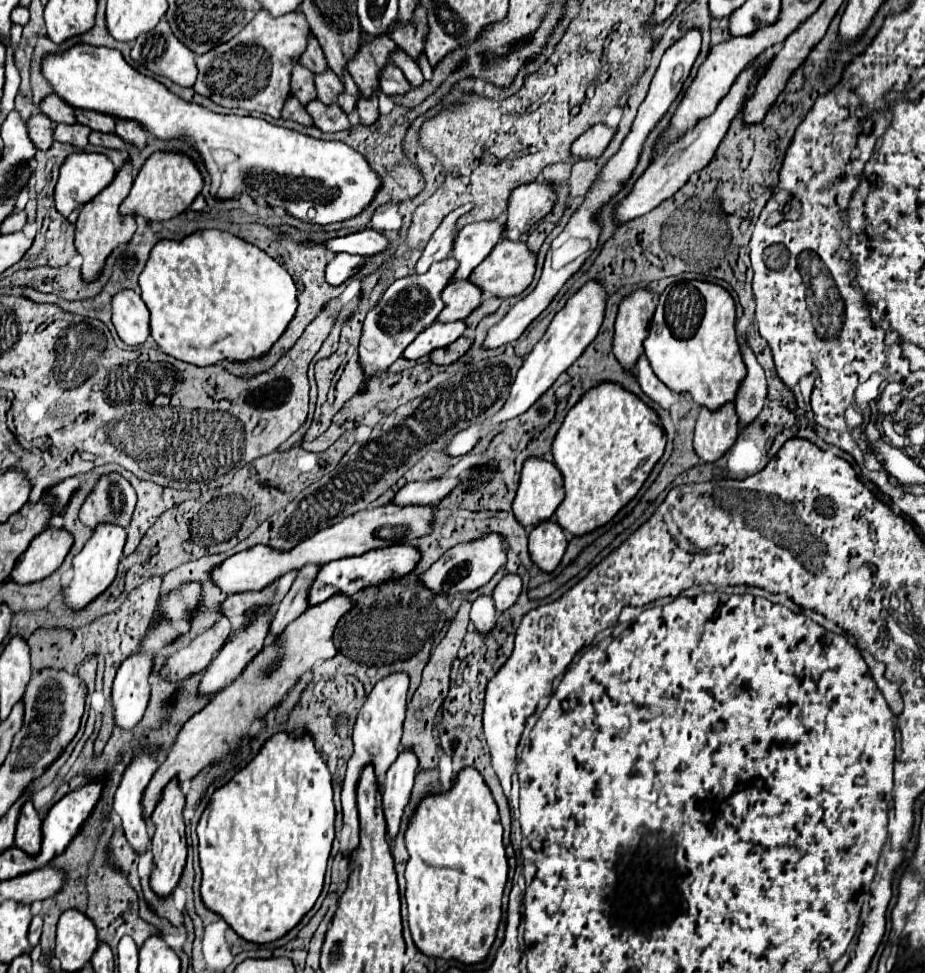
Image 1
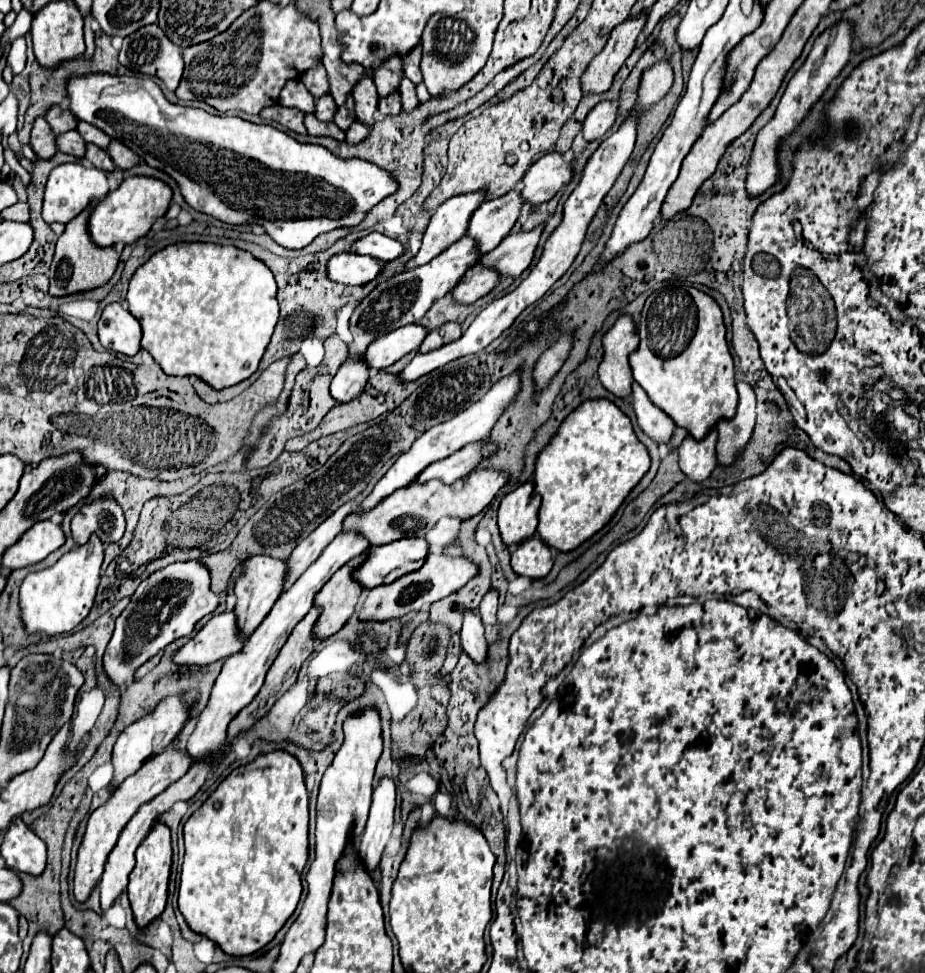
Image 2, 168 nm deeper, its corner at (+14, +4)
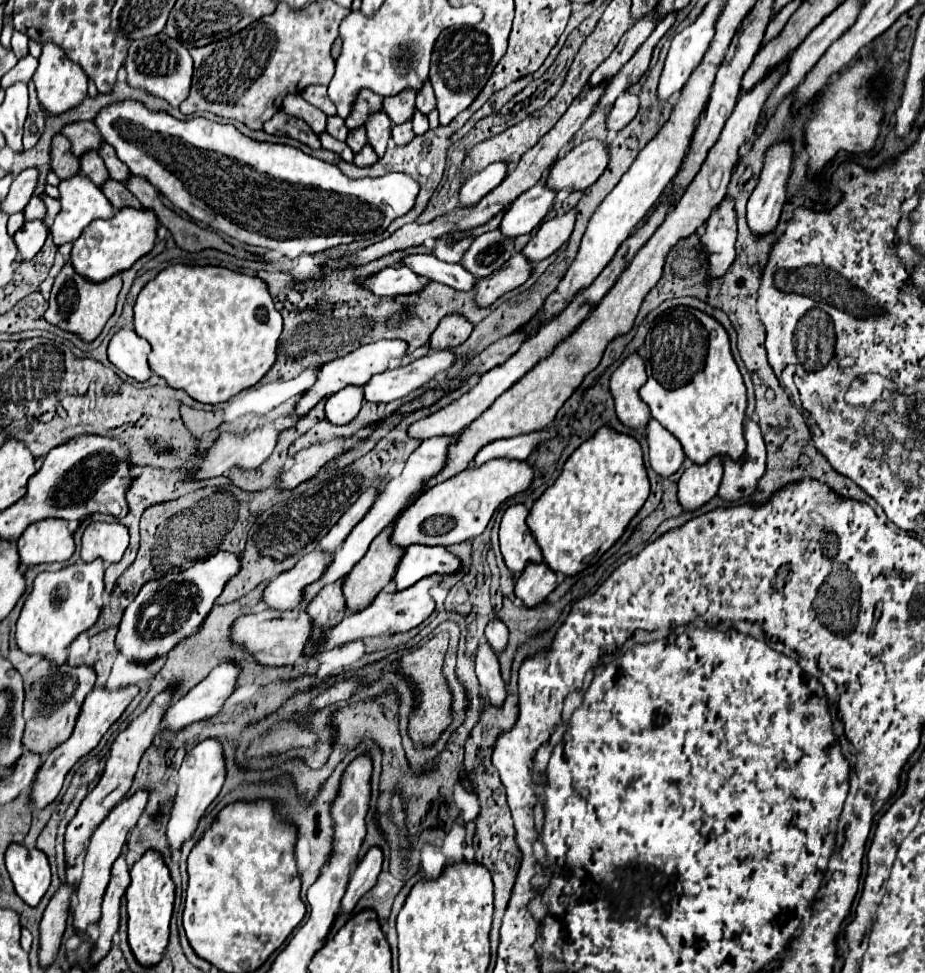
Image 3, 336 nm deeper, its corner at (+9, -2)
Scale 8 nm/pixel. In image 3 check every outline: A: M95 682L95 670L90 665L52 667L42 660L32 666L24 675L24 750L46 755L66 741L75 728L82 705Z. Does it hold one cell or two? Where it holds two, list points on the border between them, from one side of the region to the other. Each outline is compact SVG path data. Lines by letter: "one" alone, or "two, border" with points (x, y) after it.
A: one

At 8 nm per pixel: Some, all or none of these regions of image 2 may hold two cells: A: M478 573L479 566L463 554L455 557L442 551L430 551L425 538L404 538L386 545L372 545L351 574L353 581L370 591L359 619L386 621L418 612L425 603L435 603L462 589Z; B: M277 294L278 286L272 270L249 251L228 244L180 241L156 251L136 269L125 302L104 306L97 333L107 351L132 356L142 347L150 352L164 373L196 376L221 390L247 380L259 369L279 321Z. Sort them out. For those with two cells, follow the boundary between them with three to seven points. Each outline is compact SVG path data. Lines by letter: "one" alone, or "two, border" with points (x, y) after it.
A: two, border (429, 550), (417, 569), (406, 572), (390, 583), (379, 584), (369, 589)
B: two, border (126, 301), (126, 307), (139, 323), (141, 346)

